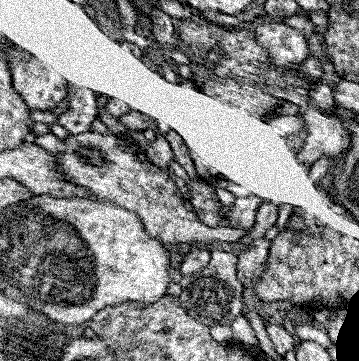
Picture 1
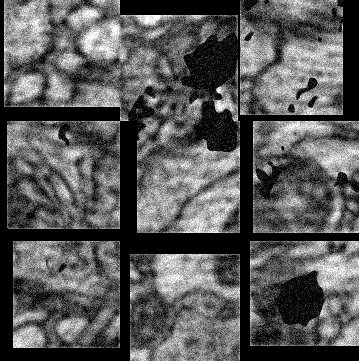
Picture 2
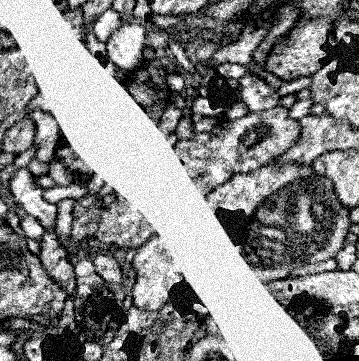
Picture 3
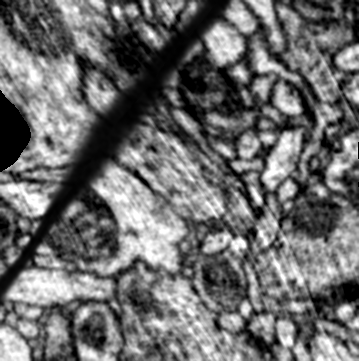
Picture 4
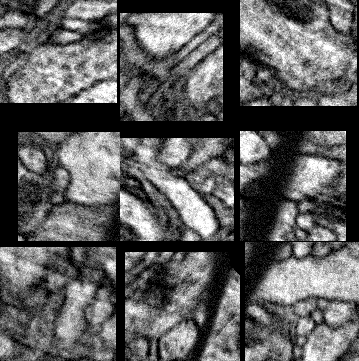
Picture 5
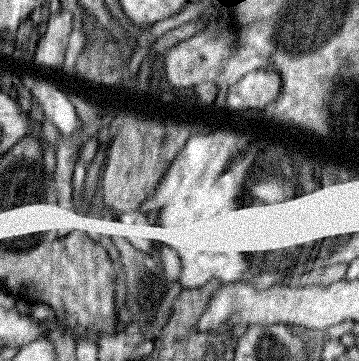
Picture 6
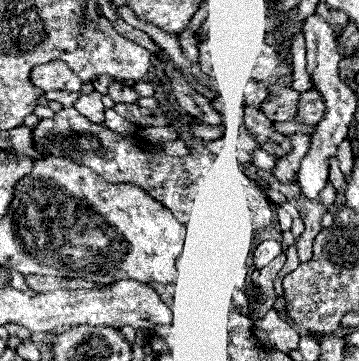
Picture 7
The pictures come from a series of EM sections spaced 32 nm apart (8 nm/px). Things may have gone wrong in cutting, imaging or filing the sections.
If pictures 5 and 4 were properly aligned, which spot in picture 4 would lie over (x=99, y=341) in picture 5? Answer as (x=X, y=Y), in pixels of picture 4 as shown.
(x=244, y=55)

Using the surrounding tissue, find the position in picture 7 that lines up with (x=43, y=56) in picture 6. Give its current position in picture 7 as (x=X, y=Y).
(x=329, y=54)

